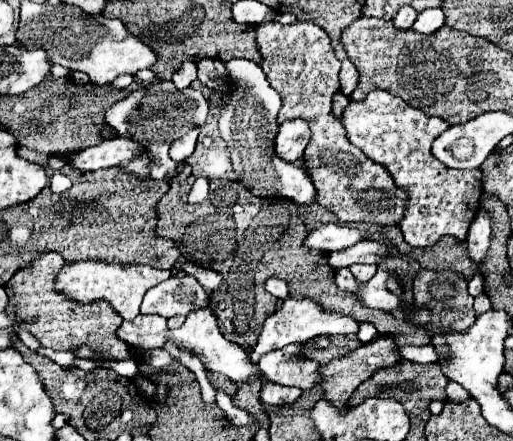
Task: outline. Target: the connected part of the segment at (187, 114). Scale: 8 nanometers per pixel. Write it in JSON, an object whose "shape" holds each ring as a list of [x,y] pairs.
{"shape":[[[158,81],[154,85],[148,85],[140,91],[134,91],[130,97],[124,101],[116,103],[108,113],[106,113],[106,123],[118,131],[118,135],[126,139],[134,139],[142,143],[150,155],[150,177],[156,181],[166,181],[166,183],[184,183],[192,175],[192,167],[184,162],[174,162],[168,155],[168,147],[174,139],[186,135],[194,127],[200,127],[210,113],[210,103],[206,97],[188,87],[184,91],[178,91],[170,81]]]}

